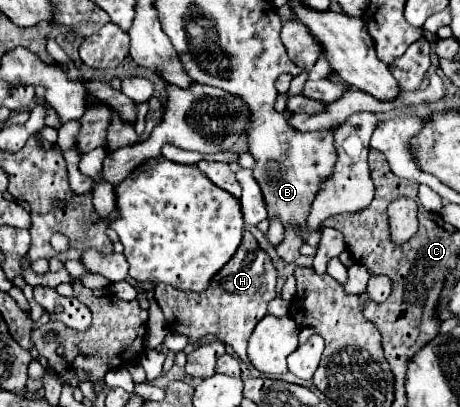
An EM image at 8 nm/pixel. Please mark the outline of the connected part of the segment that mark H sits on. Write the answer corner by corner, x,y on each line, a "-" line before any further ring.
251,232
243,234
243,242
233,254
231,262
211,278
207,290
195,292
181,292
167,284
155,286
155,300
165,314
165,322
169,330
189,336
191,342
199,340
205,334
217,334
225,344
229,344
235,354
249,364
245,356
247,340
253,334
257,322
267,314
267,304
277,296
277,270
265,250
259,248
255,236

